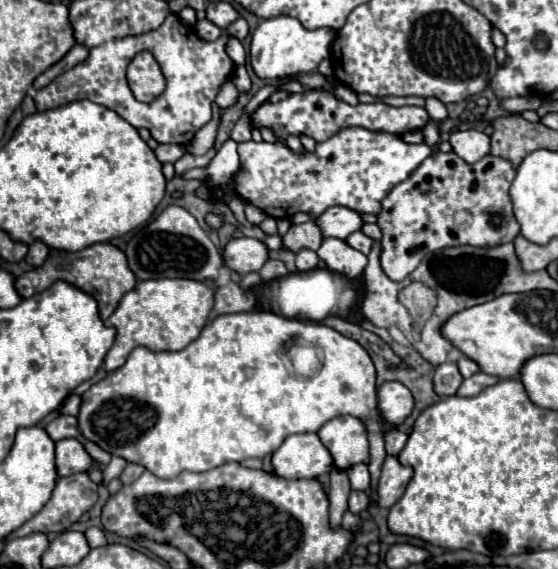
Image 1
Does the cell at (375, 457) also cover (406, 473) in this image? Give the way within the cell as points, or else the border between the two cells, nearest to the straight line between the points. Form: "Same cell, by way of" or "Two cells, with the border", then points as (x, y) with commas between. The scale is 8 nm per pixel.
Two cells, with the border (377, 502), (379, 500), (377, 493), (378, 482), (381, 476), (382, 466), (384, 465), (384, 460), (386, 459), (387, 455)

